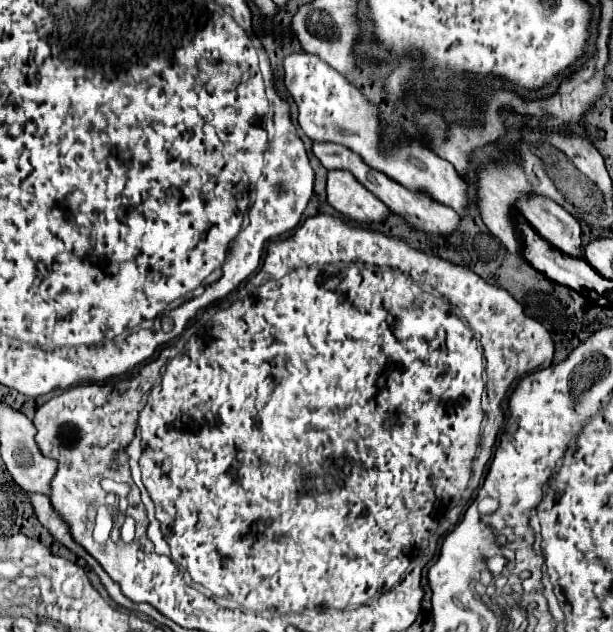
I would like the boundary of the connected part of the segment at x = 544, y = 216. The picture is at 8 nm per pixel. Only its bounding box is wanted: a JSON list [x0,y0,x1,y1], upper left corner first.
[518,197,584,257]

